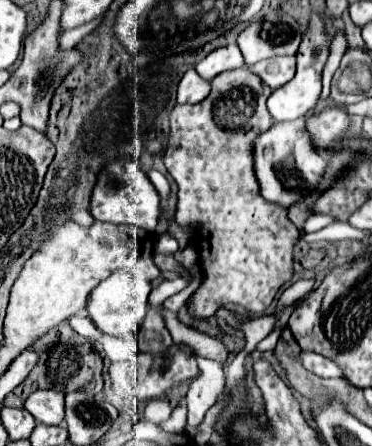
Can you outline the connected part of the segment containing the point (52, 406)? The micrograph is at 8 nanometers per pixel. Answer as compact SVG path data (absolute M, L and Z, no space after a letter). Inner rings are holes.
M35 391L27 397L25 409L43 425L59 425L63 421L63 393L59 391Z

